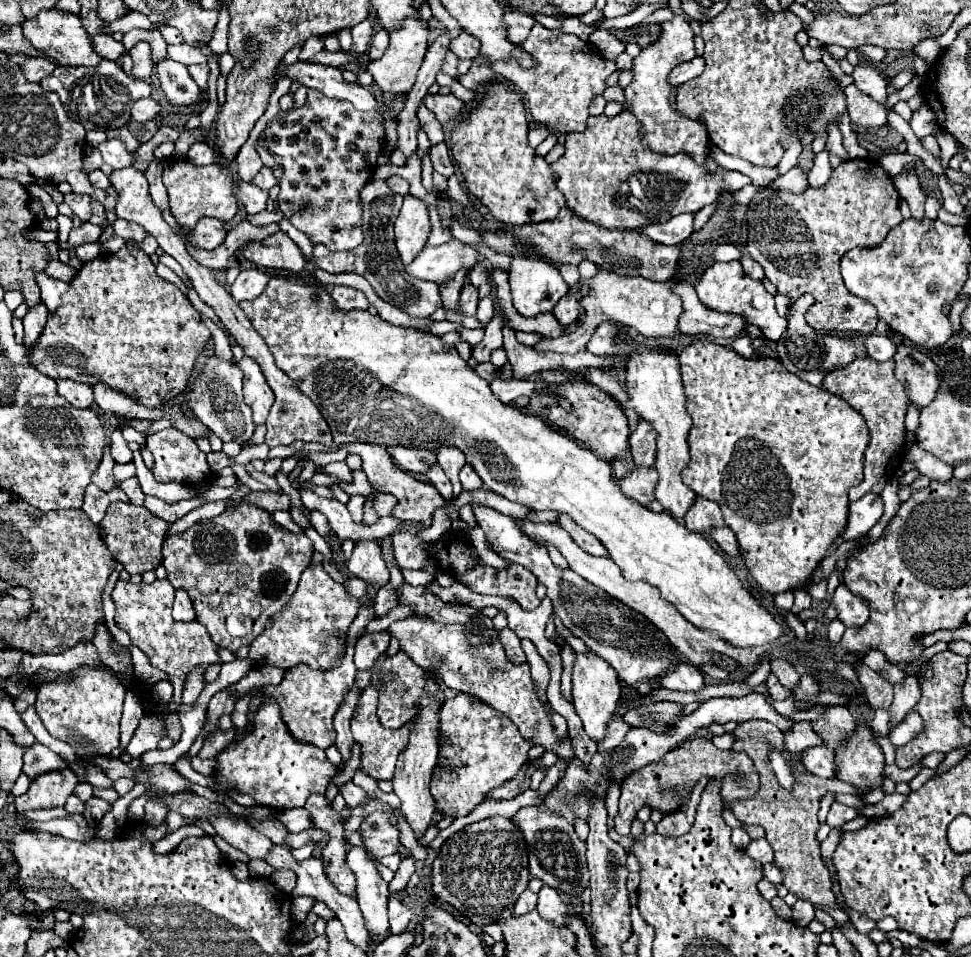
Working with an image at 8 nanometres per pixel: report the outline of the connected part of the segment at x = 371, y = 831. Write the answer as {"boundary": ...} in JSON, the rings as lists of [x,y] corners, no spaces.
{"boundary":[[[373,811],[361,823],[361,839],[373,857],[399,853],[399,831],[391,823],[391,811]]]}

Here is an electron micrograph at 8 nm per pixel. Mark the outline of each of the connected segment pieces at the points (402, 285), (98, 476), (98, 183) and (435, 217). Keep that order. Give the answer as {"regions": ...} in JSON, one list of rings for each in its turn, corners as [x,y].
{"regions":[[[[385,181],[367,183],[361,191],[365,241],[359,247],[345,251],[345,253],[329,251],[325,245],[315,245],[313,257],[315,257],[315,265],[329,273],[359,273],[359,275],[363,275],[381,299],[393,303],[395,307],[401,307],[409,315],[429,317],[435,309],[441,307],[441,295],[439,295],[437,285],[433,285],[431,281],[421,281],[417,277],[411,277],[403,269],[403,261],[397,253],[395,237],[393,237],[393,223],[397,219],[401,205],[403,205],[403,195],[393,193]]],[[[107,441],[107,443],[105,443],[105,451],[103,451],[101,465],[97,467],[97,473],[93,475],[93,483],[95,483],[99,489],[106,492],[109,492],[113,487],[117,487],[113,473],[111,473],[113,465],[115,465],[115,461],[113,461],[113,457],[109,455],[109,441]]],[[[101,169],[91,171],[91,173],[89,173],[89,179],[91,179],[91,185],[93,185],[93,187],[99,187],[99,189],[105,189],[105,187],[109,187],[109,185],[111,185],[109,177],[107,177]]],[[[428,207],[428,212],[430,216],[430,223],[432,225],[431,233],[428,237],[426,246],[437,246],[446,243],[451,239],[451,234],[446,233],[441,225],[441,219],[437,213],[437,210],[433,207]]]]}

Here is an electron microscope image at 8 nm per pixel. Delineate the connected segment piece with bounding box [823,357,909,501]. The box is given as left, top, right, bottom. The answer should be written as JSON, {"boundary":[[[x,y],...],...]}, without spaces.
{"boundary":[[[869,357],[853,359],[843,369],[829,371],[823,379],[823,387],[857,409],[869,427],[871,439],[865,449],[865,479],[849,489],[849,501],[857,501],[867,493],[881,493],[889,481],[889,471],[895,471],[901,461],[901,453],[905,453],[905,415],[909,407],[909,393],[905,393],[905,385],[901,385],[895,377],[895,361],[877,363]]]}

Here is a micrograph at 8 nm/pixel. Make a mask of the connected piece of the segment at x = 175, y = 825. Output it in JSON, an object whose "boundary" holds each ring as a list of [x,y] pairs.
{"boundary":[[[169,811],[167,819],[165,819],[167,833],[173,833],[173,831],[177,831],[181,825],[189,825],[189,823],[193,823],[193,819],[185,819],[183,815],[179,815],[179,813],[173,813],[173,811]]]}

